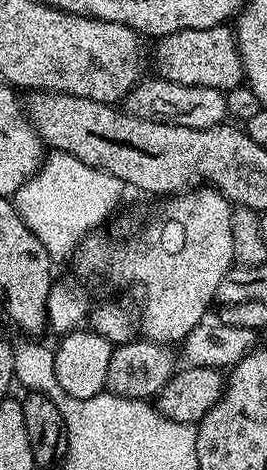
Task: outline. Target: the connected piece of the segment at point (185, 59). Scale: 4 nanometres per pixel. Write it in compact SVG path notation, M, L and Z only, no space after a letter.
M217 24L204 30L180 30L161 37L152 48L152 68L159 77L184 86L208 86L228 93L244 84L242 55L233 27Z

